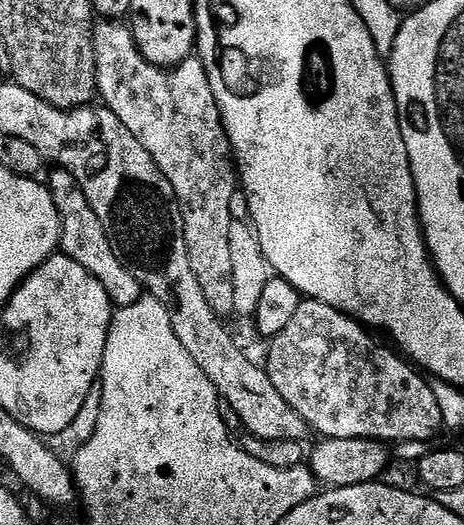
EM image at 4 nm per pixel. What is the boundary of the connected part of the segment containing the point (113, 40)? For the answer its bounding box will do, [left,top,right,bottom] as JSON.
[91,19,237,314]

